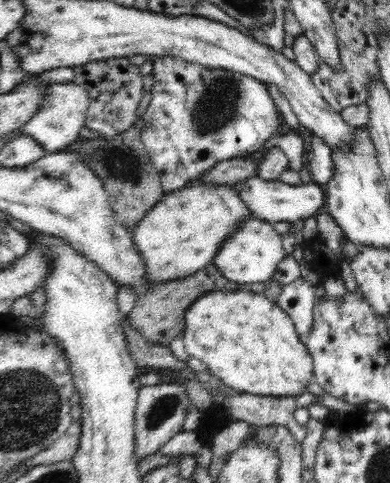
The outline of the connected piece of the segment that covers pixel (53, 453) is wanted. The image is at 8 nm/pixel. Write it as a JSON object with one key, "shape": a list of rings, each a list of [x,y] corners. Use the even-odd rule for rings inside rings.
{"shape":[[[79,413],[75,415],[75,421],[71,427],[55,443],[51,443],[47,449],[33,455],[31,459],[27,459],[23,466],[52,465],[72,460],[80,440],[80,420],[77,421],[77,419],[79,419]]]}

